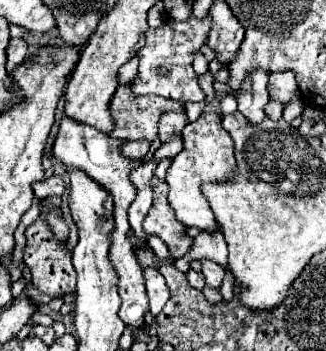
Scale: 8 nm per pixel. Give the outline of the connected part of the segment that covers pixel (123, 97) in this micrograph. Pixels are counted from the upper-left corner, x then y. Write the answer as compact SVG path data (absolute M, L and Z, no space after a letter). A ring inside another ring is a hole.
M130 84L118 86L114 100L110 100L110 116L114 116L110 136L154 142L158 122L166 112L184 112L184 104L162 96L136 96L130 92Z

